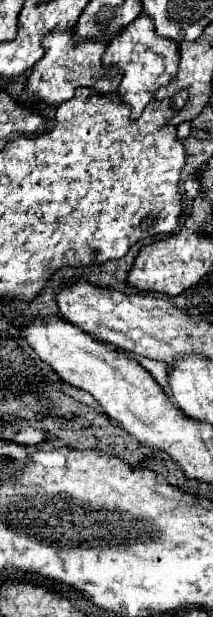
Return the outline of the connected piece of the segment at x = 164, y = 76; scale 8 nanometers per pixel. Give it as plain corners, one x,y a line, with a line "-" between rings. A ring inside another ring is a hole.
138,16
138,20
130,22
120,36
116,36
104,56
102,56
102,66
104,70
116,68
118,74
122,76
120,86
118,86
118,98
120,102
130,106
130,118
136,120
146,104
154,100
154,92
160,86
166,86
168,80
174,76
178,68
178,44
172,40
164,40
154,34
154,22
148,16
-
166,60
170,60
170,72
166,70

